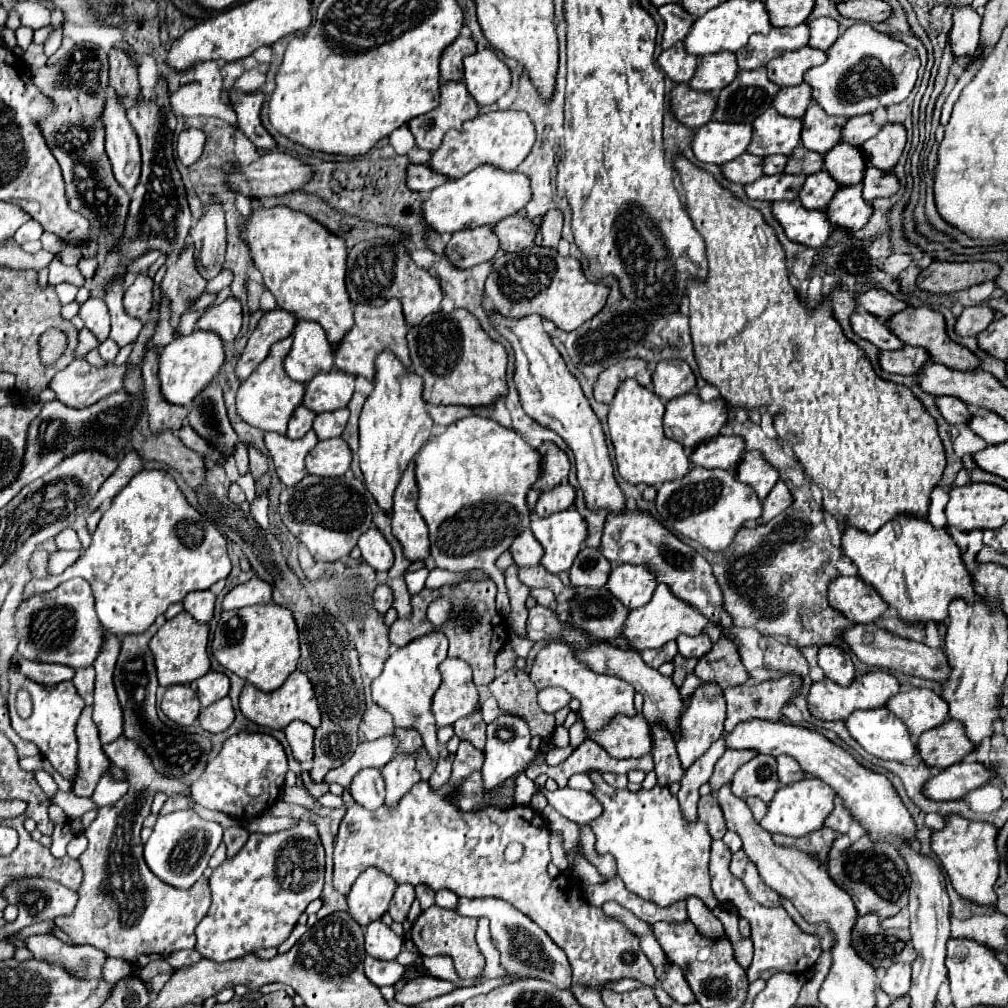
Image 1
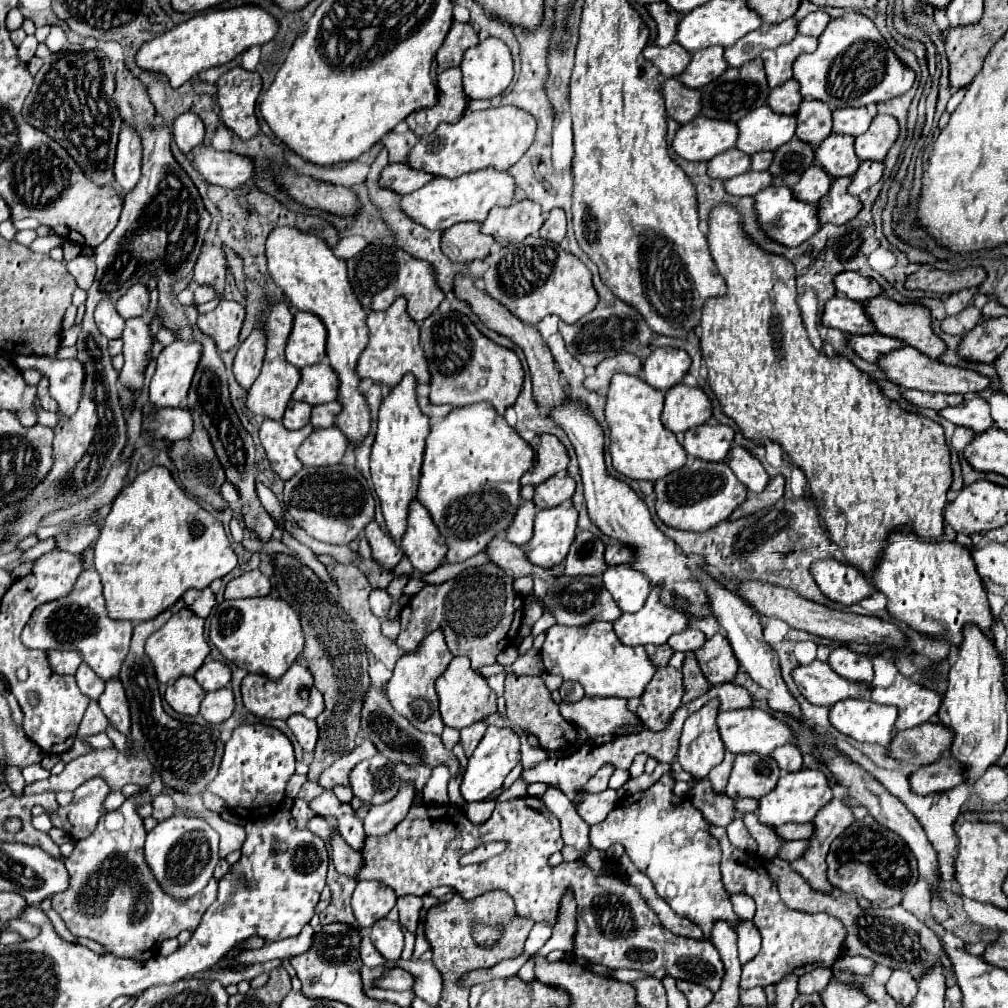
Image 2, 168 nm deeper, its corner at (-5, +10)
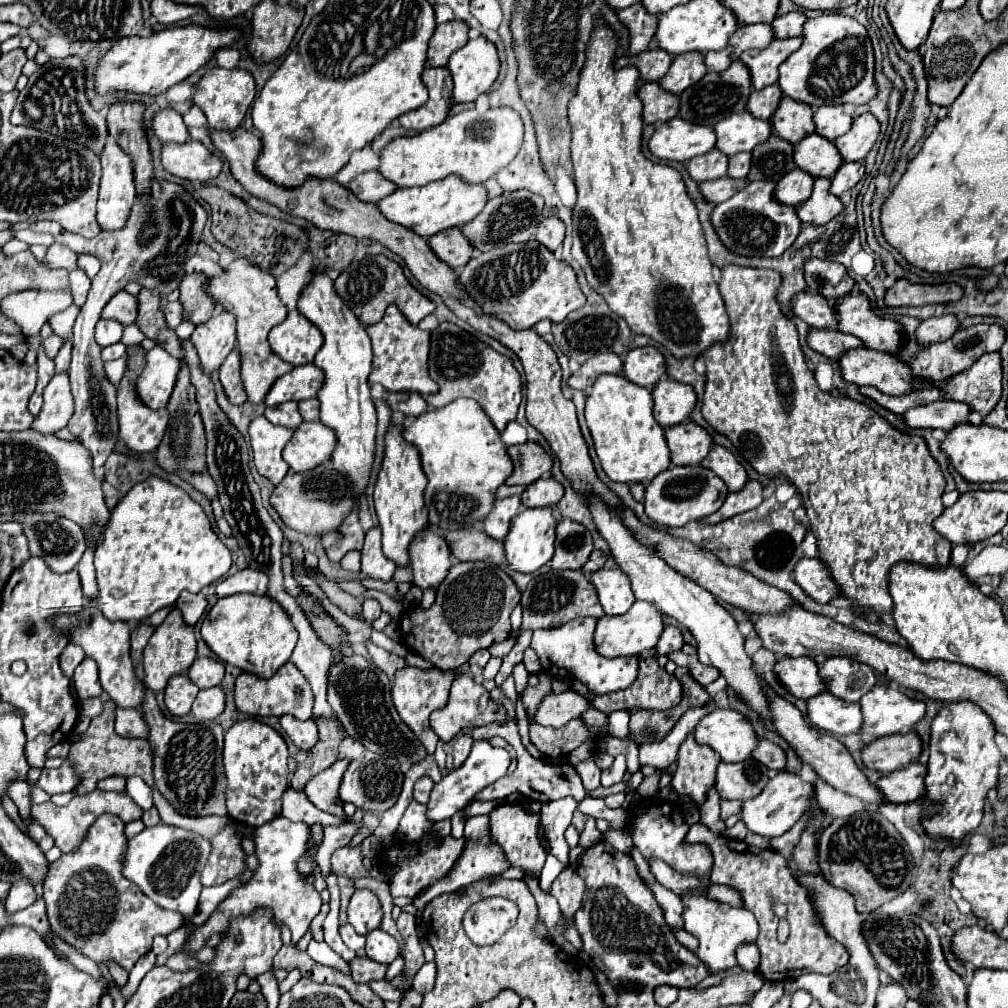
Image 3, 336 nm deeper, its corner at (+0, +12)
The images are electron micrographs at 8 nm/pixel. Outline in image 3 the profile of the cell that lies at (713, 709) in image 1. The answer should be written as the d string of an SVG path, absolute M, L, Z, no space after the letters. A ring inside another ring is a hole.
M693 733L687 735L687 739L679 747L677 767L671 781L675 793L689 795L693 801L701 803L707 789L715 783L719 761L719 753L715 753L709 745L697 743Z

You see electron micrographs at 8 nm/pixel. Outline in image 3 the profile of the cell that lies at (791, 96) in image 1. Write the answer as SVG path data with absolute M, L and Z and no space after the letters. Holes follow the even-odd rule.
M769 85L761 91L753 91L749 101L747 101L747 111L759 119L771 119L775 109L779 107L783 99L783 91L779 89L779 85Z

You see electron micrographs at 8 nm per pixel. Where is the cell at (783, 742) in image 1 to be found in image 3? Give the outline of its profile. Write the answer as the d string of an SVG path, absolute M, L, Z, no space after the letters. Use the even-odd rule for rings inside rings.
M735 709L711 711L699 721L693 735L699 743L711 745L727 763L747 759L759 745L753 723Z

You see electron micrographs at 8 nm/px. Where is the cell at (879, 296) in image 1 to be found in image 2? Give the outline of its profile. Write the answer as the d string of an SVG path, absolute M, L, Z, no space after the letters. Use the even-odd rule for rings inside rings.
M852 271L838 273L834 277L834 287L836 287L836 293L840 293L852 301L858 301L858 303L864 303L866 299L872 299L876 295L882 295L882 289L874 279L862 277Z

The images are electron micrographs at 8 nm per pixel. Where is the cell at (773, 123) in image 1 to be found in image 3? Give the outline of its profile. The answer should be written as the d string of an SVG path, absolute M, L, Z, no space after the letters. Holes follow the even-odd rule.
M747 111L729 115L727 119L715 125L717 133L717 149L733 151L727 155L735 155L741 151L753 151L759 143L765 143L773 135L771 121L757 119Z

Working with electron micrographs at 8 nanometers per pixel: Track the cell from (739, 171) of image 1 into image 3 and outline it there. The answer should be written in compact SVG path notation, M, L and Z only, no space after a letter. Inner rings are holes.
M713 149L707 155L687 161L689 175L699 183L727 175L727 167L729 167L729 157L719 149Z

